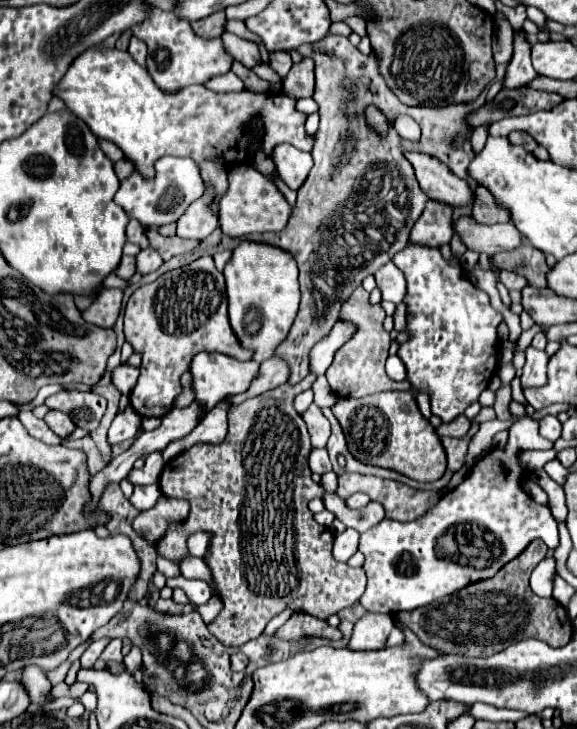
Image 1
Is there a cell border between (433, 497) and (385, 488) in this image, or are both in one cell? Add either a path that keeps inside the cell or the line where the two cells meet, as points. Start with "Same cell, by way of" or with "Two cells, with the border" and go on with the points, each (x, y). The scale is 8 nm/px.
Same cell, by way of (417, 501)

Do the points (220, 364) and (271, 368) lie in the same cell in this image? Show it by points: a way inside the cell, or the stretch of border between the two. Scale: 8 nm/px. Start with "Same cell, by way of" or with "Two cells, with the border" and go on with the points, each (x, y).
Two cells, with the border (224, 401), (227, 396), (237, 395), (248, 390), (252, 379), (256, 378), (259, 372), (260, 364)

